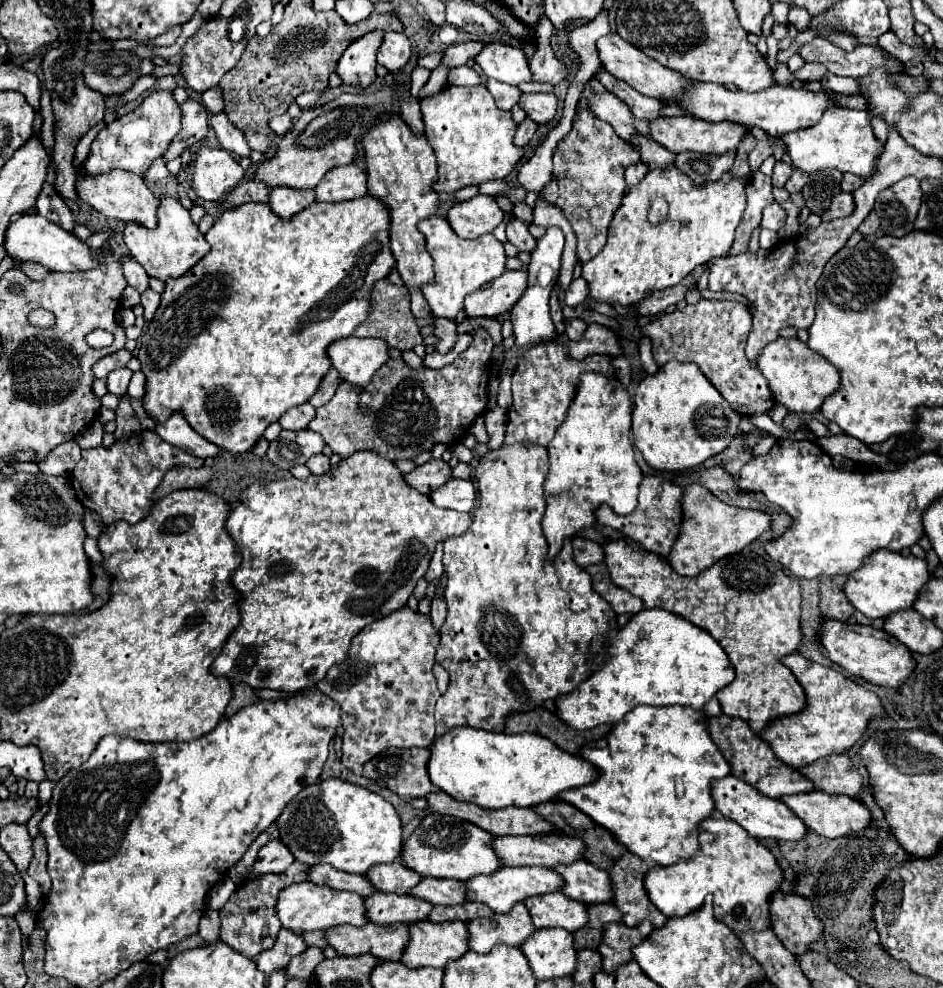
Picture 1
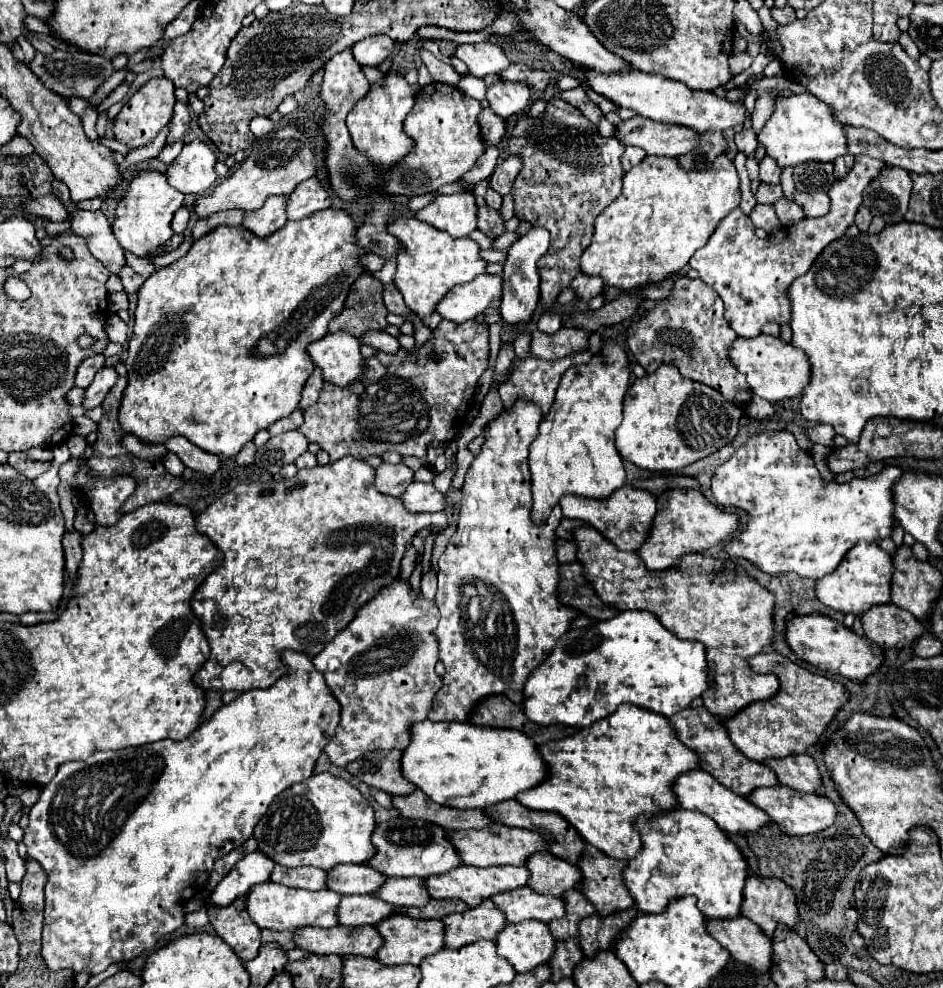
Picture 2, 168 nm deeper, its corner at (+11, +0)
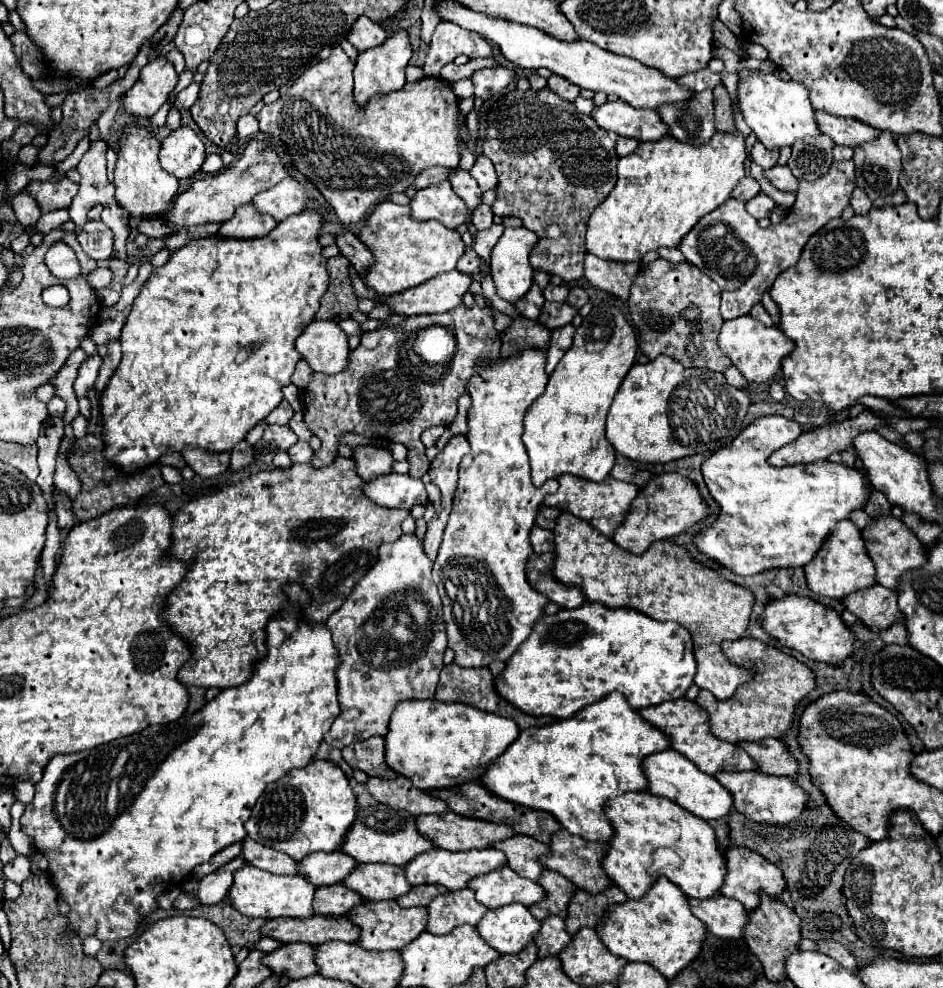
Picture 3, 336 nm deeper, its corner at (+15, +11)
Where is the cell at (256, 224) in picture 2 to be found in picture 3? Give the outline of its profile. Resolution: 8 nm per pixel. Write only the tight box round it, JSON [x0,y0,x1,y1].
[216,203,276,239]

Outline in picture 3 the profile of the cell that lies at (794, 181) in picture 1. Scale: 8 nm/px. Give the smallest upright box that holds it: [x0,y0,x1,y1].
[730,175,760,201]

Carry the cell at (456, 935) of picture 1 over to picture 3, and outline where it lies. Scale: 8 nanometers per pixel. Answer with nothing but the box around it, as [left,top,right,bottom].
[348,901,428,951]

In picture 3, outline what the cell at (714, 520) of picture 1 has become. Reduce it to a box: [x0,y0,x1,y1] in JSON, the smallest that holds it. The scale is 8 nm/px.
[612,473,710,553]

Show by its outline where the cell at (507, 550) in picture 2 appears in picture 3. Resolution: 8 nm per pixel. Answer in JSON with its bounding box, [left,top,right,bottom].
[432,349,558,667]

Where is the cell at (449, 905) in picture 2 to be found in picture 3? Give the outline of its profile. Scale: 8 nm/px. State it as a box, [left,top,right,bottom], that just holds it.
[396,885,446,907]

